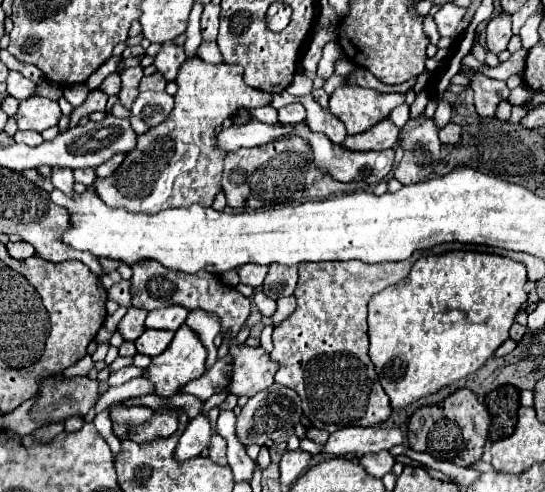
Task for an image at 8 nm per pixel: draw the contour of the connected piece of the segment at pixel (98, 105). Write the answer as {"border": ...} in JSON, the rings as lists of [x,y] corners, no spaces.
{"border":[[[99,89],[91,91],[89,97],[87,97],[87,101],[83,105],[79,105],[77,109],[73,109],[71,121],[69,121],[69,128],[75,127],[81,117],[85,117],[85,115],[89,115],[93,111],[105,111],[105,103],[107,103],[107,95],[105,93],[101,93]]]}

